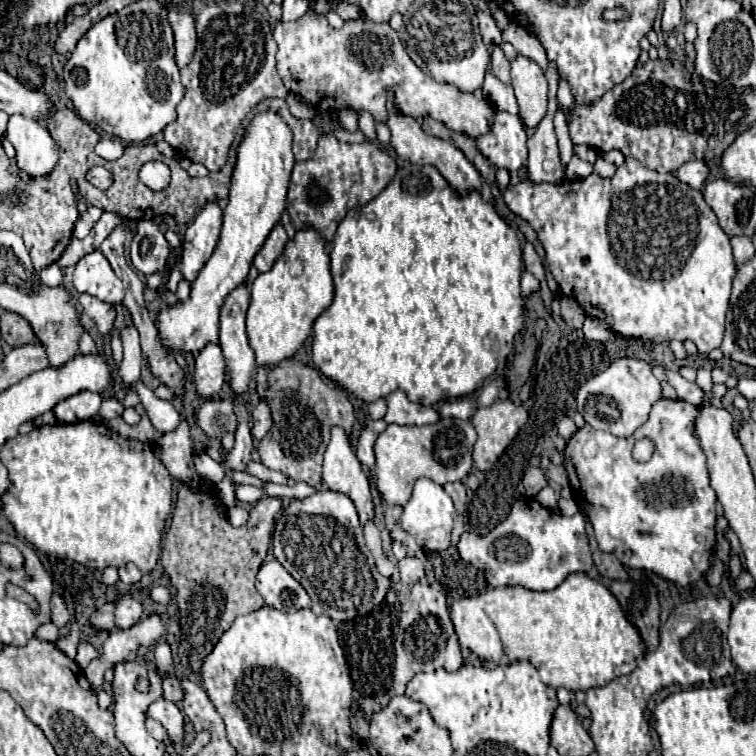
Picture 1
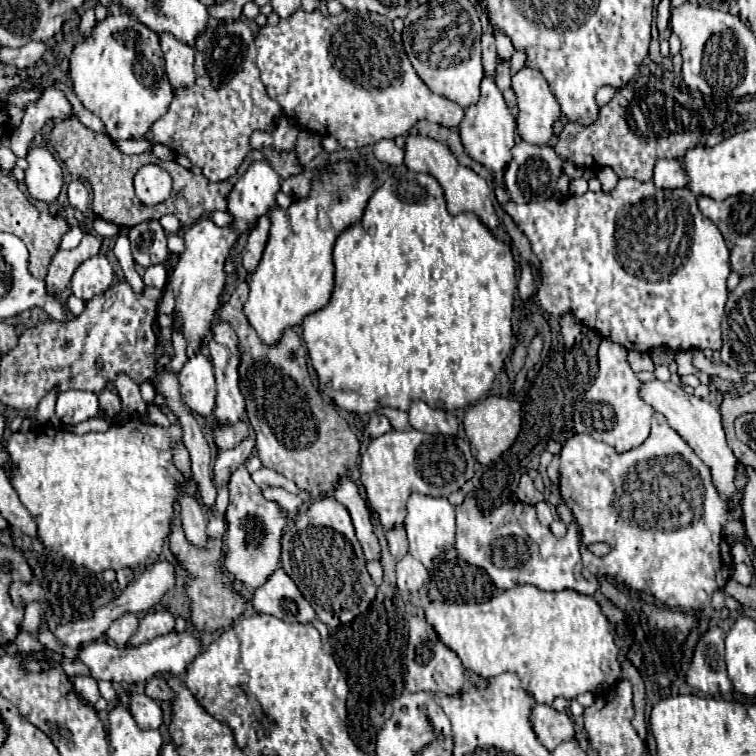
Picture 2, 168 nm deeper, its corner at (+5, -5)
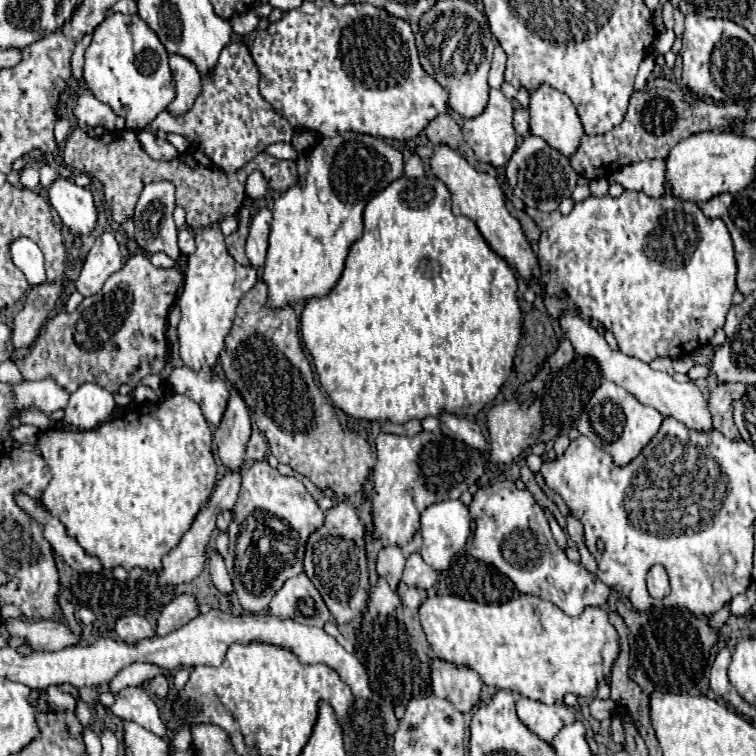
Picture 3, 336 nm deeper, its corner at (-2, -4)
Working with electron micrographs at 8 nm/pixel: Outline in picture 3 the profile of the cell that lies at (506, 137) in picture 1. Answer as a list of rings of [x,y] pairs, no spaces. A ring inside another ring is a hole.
[[[490,88],[490,100],[488,100],[488,106],[484,108],[484,112],[476,118],[464,120],[464,124],[462,124],[464,140],[474,150],[474,156],[480,162],[488,162],[498,168],[510,160],[512,152],[516,150],[516,130],[512,126],[512,114],[514,114],[512,102],[502,94],[502,90]]]

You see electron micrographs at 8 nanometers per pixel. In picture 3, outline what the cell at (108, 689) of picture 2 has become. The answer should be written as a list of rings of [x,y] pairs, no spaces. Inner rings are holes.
[[[124,688],[124,690],[120,690],[120,692],[116,694],[116,702],[112,704],[110,710],[112,710],[114,716],[118,716],[118,718],[122,718],[122,720],[134,720],[136,724],[140,724],[142,728],[154,732],[156,736],[162,736],[162,738],[166,736],[166,726],[164,726],[164,722],[160,720],[160,712],[158,712],[154,700],[152,700],[142,688]]]

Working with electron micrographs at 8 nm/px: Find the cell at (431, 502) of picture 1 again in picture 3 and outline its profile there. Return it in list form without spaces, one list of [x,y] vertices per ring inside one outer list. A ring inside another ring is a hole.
[[[448,500],[428,506],[420,516],[420,534],[422,534],[422,560],[434,570],[442,572],[450,566],[452,556],[464,548],[470,536],[470,516],[468,508],[460,500]]]

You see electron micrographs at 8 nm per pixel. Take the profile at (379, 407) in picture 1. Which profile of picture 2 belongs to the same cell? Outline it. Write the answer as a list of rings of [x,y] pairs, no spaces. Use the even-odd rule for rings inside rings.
[[[377,409],[377,413],[387,415],[387,417],[391,419],[391,425],[393,425],[395,429],[399,429],[399,431],[401,431],[401,429],[411,429],[407,411],[395,411],[395,409]]]

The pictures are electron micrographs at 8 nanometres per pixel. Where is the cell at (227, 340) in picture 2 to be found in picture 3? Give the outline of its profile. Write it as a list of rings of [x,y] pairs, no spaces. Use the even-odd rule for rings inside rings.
[[[236,388],[230,390],[228,406],[220,426],[214,432],[220,460],[230,468],[238,470],[244,466],[244,448],[250,436],[250,410]]]

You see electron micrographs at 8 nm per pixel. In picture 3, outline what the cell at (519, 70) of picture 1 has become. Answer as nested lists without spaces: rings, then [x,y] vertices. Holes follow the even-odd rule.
[[[542,84],[530,92],[528,110],[530,110],[530,134],[546,140],[552,148],[562,152],[564,156],[570,156],[576,150],[576,144],[580,142],[580,136],[584,134],[584,130],[582,130],[580,118],[576,114],[576,108],[574,108],[572,100],[568,100],[568,96],[564,96],[562,92],[554,90],[548,84]]]

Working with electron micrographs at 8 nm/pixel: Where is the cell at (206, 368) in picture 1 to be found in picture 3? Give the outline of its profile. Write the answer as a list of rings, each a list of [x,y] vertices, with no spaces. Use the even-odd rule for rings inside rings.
[[[180,366],[172,370],[172,374],[168,376],[168,384],[174,392],[194,400],[212,426],[220,424],[228,402],[228,386],[216,370],[204,366],[200,368],[200,372],[196,372],[188,366]]]

